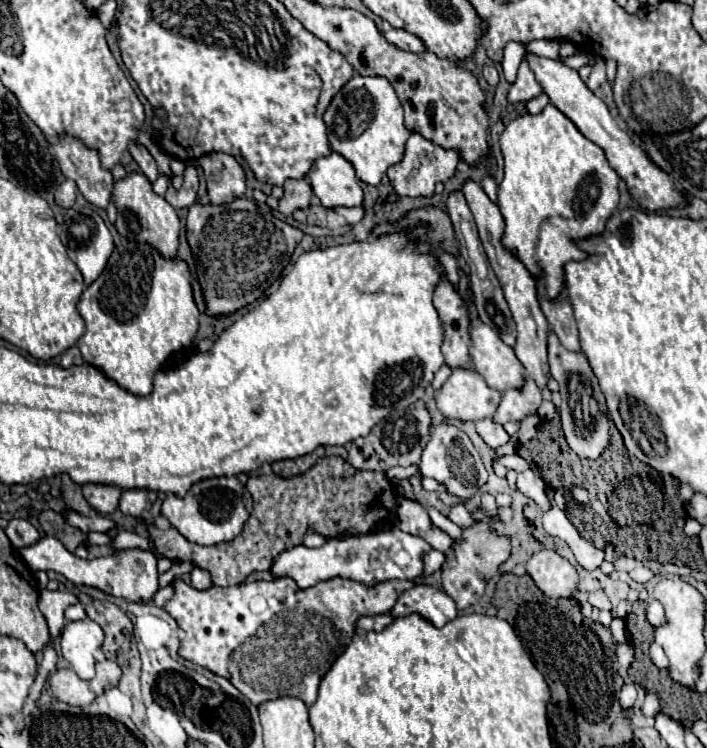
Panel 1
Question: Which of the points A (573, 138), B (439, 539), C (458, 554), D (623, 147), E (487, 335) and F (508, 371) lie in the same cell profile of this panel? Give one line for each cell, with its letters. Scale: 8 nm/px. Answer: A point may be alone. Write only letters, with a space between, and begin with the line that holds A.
A
B
C
D
E F

